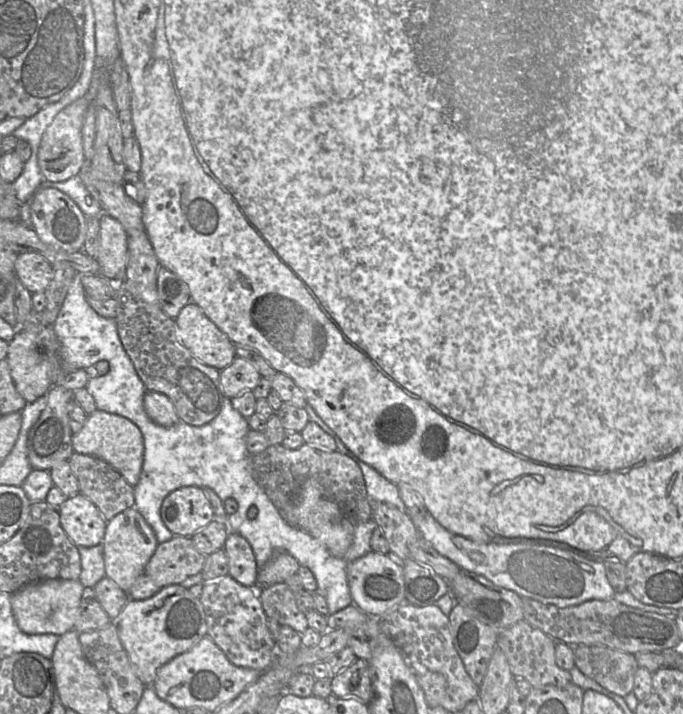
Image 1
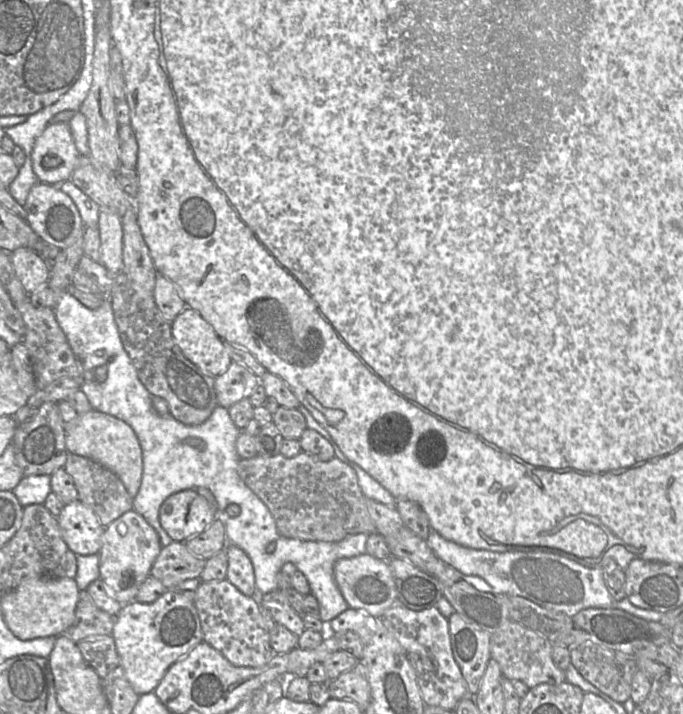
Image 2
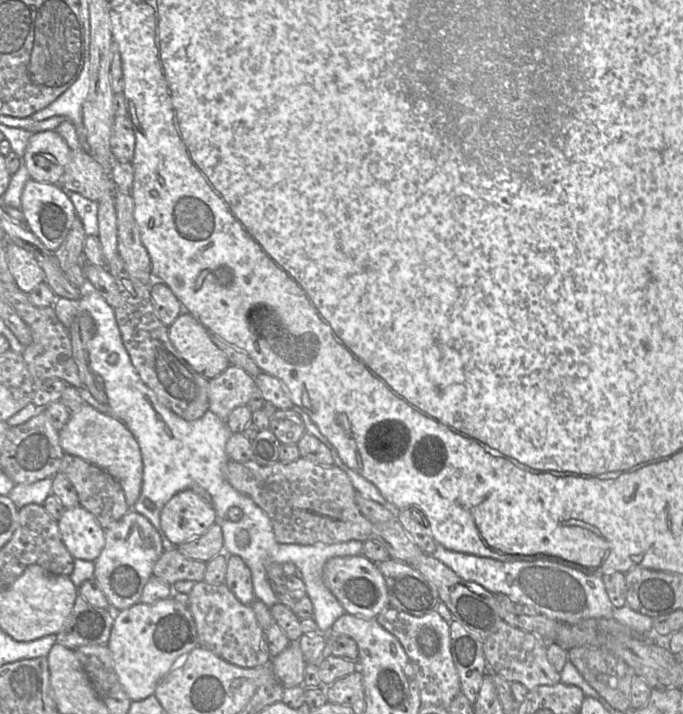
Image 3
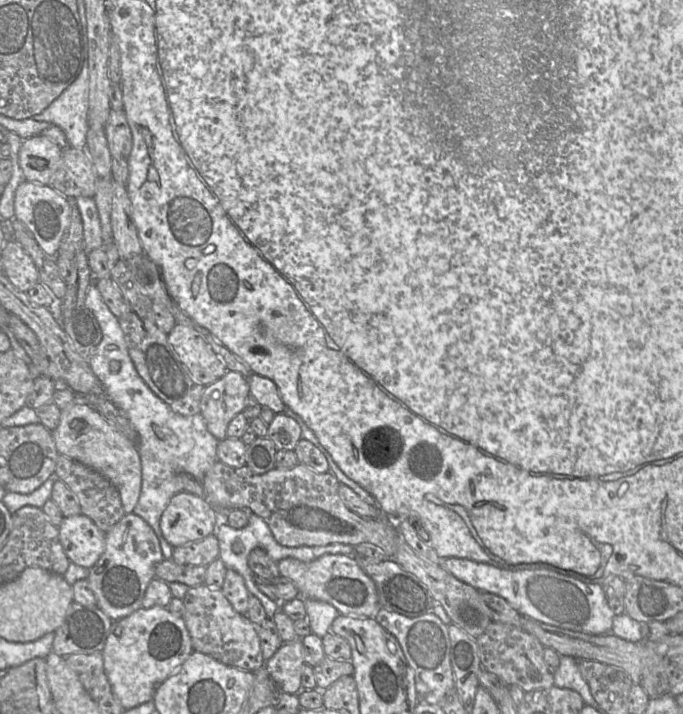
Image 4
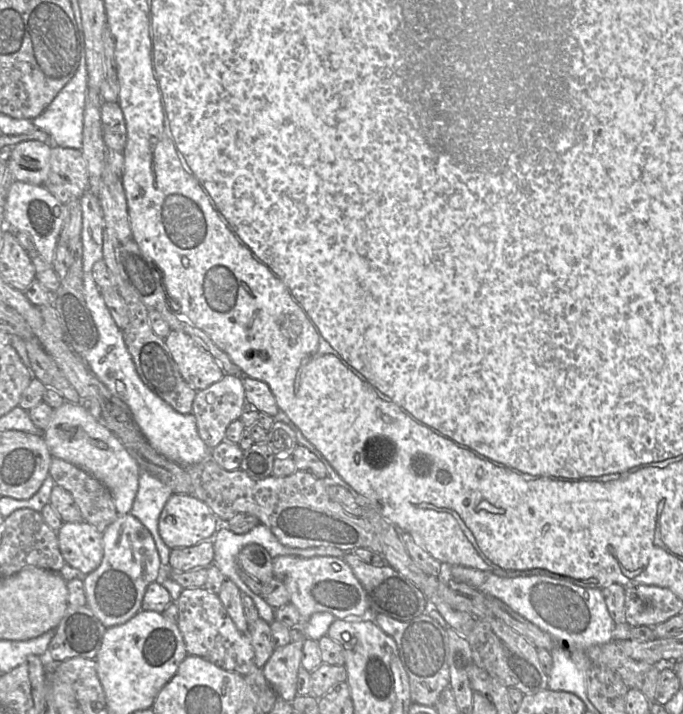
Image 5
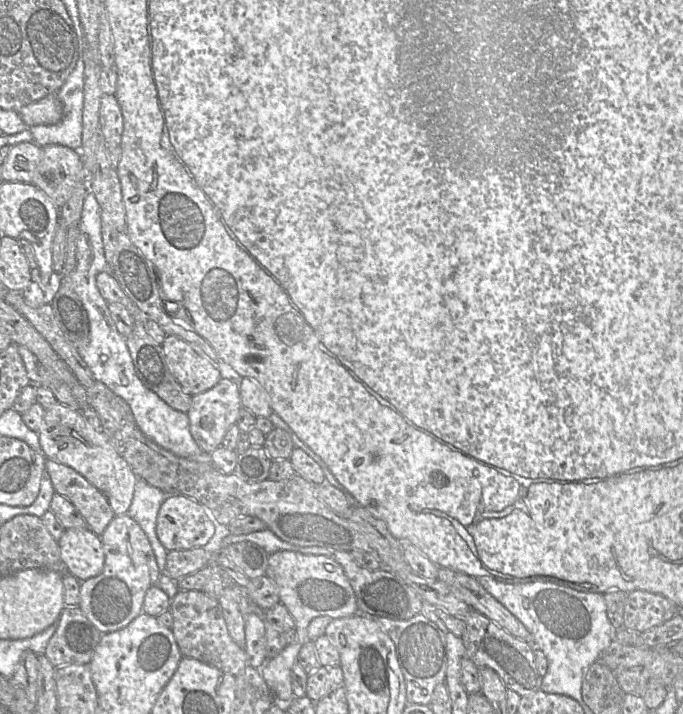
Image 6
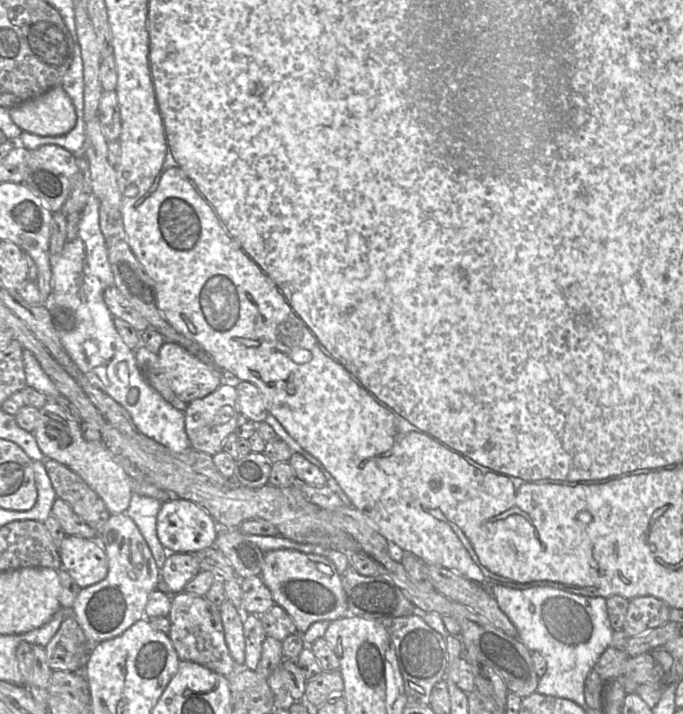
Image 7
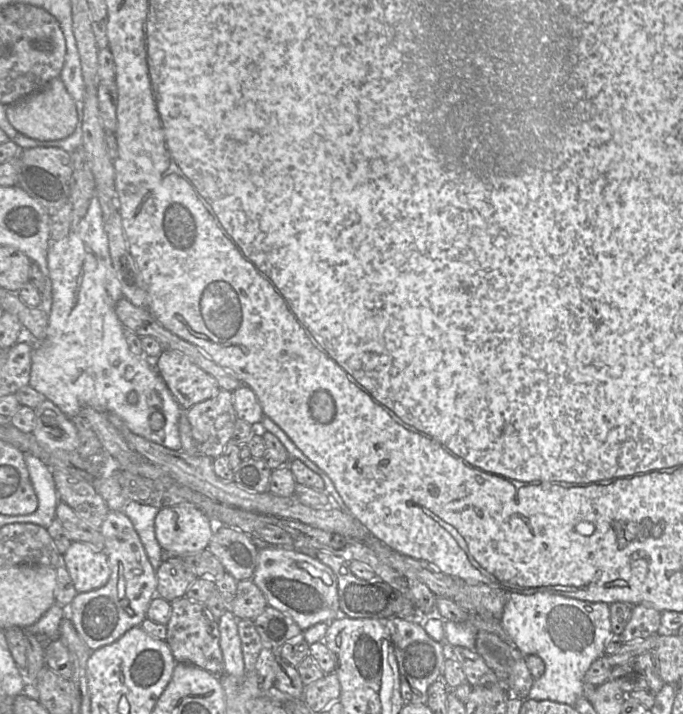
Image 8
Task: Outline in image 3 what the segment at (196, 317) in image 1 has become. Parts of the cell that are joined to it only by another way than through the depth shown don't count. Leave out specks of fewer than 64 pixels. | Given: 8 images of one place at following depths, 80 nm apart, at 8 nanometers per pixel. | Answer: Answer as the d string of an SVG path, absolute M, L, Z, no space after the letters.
M182 312L169 326L169 339L193 369L208 380L230 365L225 353L212 341L210 332L188 312Z

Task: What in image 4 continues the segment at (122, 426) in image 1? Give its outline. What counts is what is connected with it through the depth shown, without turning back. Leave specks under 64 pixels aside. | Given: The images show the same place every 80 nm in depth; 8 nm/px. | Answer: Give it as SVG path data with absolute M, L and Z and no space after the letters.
M76 395L74 403L61 410L59 425L52 431L52 435L60 455L82 463L108 478L120 493L125 514L134 511L142 485L138 449L93 408L86 397L83 399Z

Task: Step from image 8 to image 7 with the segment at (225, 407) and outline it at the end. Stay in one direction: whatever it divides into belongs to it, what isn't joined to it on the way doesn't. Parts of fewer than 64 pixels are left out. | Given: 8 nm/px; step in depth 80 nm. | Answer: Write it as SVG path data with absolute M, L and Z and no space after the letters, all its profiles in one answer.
M224 381L214 392L193 400L187 405L184 411L185 430L193 450L205 452L211 456L223 450L224 441L235 431L240 415L236 382Z

